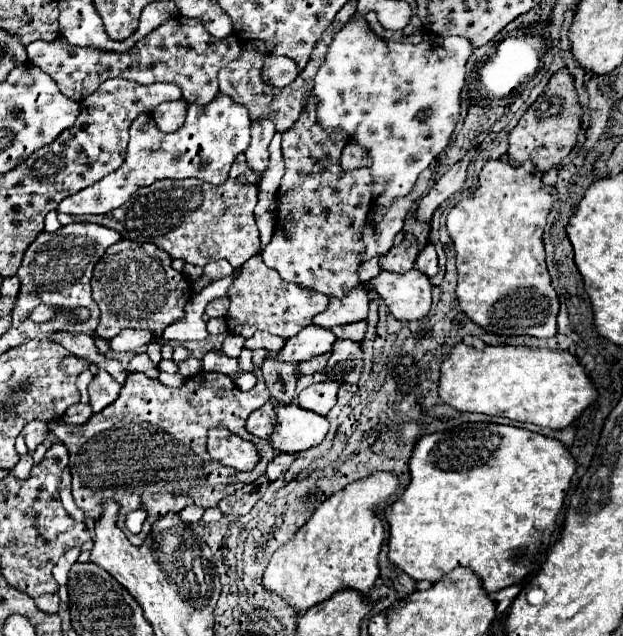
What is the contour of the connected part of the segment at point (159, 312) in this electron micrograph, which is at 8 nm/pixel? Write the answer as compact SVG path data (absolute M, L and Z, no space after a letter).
M122 239L108 247L92 275L92 297L102 311L96 335L112 339L122 329L148 329L162 333L168 325L182 319L192 287L190 281L174 271L170 263L170 255L150 243Z

